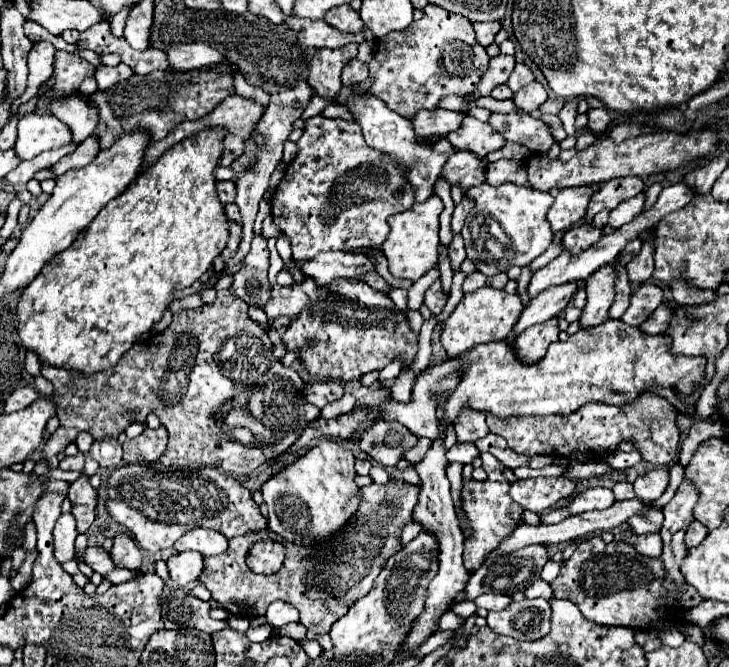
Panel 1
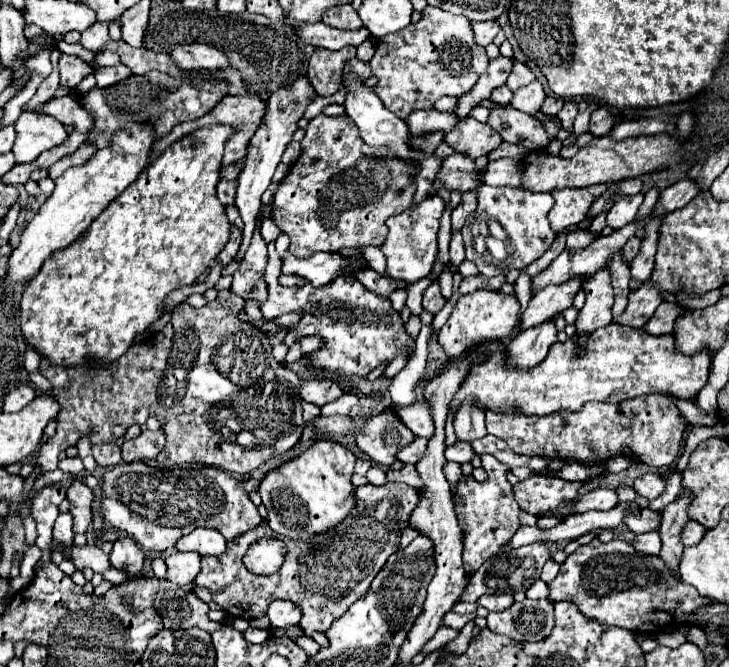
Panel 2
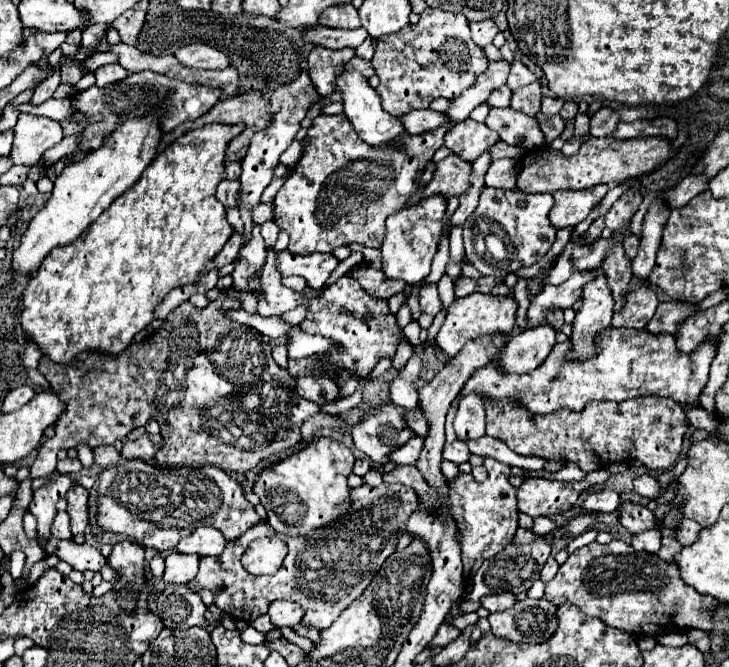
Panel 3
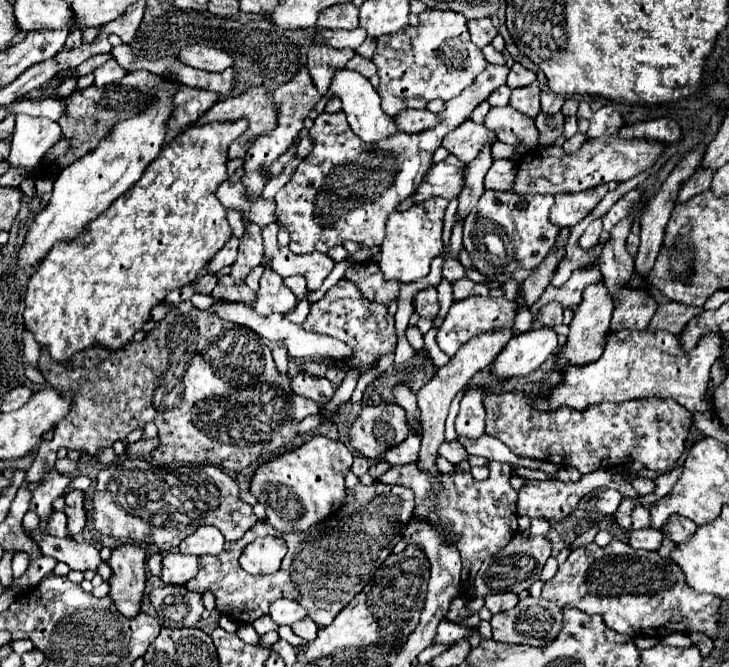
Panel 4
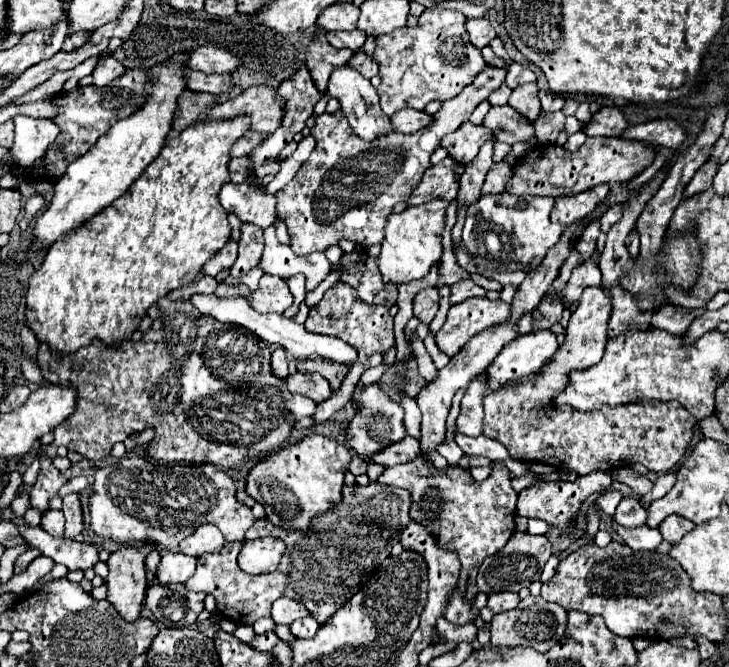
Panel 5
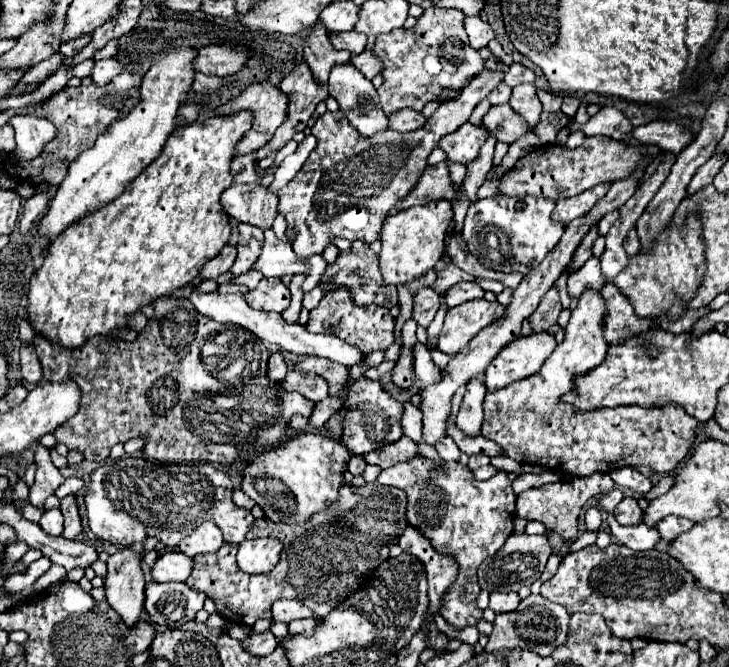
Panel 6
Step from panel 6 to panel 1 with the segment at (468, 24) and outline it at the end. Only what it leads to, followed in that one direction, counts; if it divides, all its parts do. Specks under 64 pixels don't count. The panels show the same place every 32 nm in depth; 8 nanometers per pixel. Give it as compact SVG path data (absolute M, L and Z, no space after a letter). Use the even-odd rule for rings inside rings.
M484 22L484 24L474 24L476 40L486 48L488 44L494 42L494 36L500 32L500 22Z

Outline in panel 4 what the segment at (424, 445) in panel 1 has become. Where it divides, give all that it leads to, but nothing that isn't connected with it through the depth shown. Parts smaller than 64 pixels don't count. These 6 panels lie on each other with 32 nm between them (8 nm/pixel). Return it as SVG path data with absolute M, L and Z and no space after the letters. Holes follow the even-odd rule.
M410 434L408 440L398 444L396 448L390 448L388 452L384 452L384 456L378 456L378 460L388 462L390 466L410 464L410 462L418 460L418 452L420 452L420 436Z

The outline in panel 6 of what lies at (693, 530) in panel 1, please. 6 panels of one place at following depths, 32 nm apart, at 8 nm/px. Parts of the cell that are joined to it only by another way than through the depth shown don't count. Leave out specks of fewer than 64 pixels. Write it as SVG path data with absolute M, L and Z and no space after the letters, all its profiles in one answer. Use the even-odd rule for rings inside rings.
M666 516L664 520L660 520L658 524L656 524L656 530L660 532L660 536L664 538L664 540L674 540L678 534L682 534L682 532L686 532L688 528L692 528L694 526L694 522L690 522L688 518L682 518L682 516Z

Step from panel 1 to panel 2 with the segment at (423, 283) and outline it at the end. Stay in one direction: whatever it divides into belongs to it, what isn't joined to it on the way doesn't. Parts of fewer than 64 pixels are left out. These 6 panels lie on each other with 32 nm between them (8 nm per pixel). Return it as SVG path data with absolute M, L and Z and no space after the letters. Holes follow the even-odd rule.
M430 274L415 282L410 284L407 289L407 300L406 306L409 308L413 315L420 315L423 308L422 308L422 294L423 291L432 283L430 278Z

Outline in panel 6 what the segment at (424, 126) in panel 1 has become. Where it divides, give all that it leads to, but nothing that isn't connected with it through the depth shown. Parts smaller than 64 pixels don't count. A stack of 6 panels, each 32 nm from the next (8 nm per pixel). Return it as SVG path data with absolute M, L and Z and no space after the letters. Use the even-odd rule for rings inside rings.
M404 108L404 110L400 110L400 112L392 112L392 114L388 116L388 126L390 126L390 130L398 130L398 132L418 130L418 128L424 126L424 122L426 122L426 118L424 118L420 112L408 110L408 108Z

